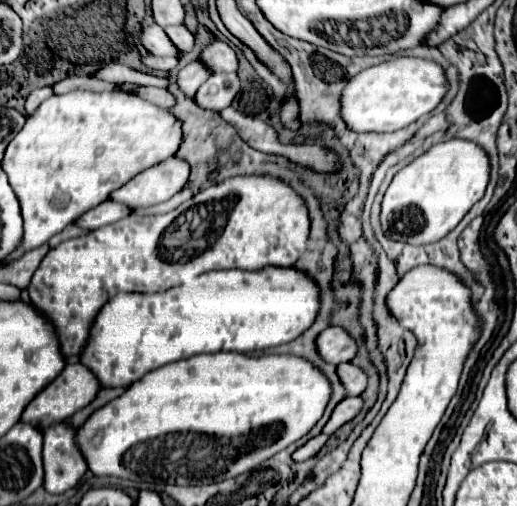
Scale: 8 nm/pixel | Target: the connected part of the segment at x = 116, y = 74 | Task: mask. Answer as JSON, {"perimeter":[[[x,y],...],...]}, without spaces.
{"perimeter":[[[106,65],[96,73],[96,77],[112,83],[136,83],[136,85],[158,85],[158,87],[168,85],[164,77],[152,77],[152,75],[128,69],[126,65]]]}

